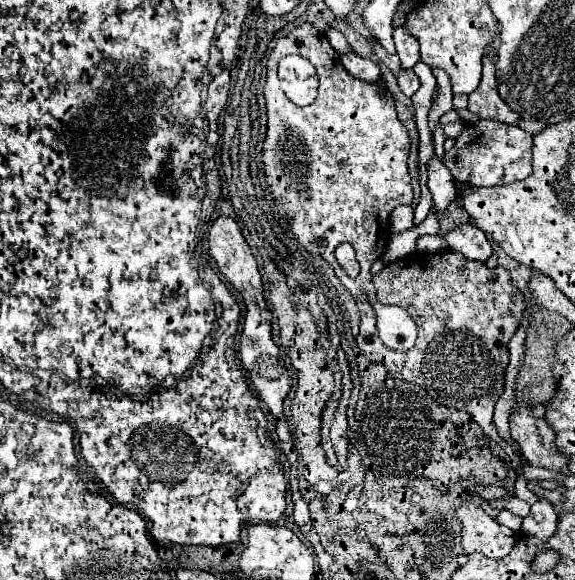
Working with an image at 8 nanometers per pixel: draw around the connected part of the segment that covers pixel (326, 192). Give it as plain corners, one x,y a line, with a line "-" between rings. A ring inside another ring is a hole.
303,24
287,38
277,40
267,70
267,134
257,134
259,148
253,156
253,168
247,168
245,174
229,178
231,202
237,216
259,210
263,218
269,218
269,212
277,212
277,218
287,218
293,236
309,252
321,254
353,296
359,292
367,294
375,308
379,336
385,346
391,346
391,350
409,350
417,340
417,326
413,318
401,306
387,306
377,300
369,272
371,264
381,258
391,236
391,212
401,204
413,202
407,166
411,138
407,128
397,118
393,96
379,96
377,86
349,76
339,60
339,54
311,24
-
287,54
299,54
311,60
317,68
321,82
319,94
315,102
305,108
295,106
287,100
283,90
279,90
277,66
-
341,242
349,242
357,252
361,274
355,280
345,274
335,258
335,248

